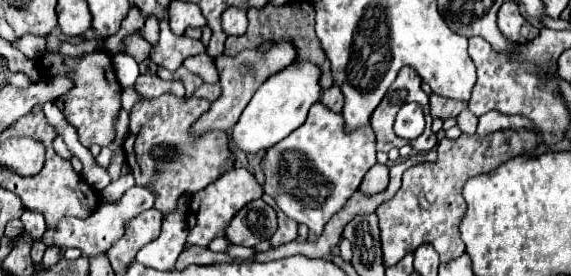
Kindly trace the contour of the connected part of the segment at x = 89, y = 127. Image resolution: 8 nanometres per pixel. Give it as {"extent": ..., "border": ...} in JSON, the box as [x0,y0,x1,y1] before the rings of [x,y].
{"extent":[56,51,120,147],"border":[[[94,51],[82,57],[64,57],[64,69],[72,75],[74,87],[56,99],[58,109],[64,113],[66,121],[76,129],[78,139],[84,147],[100,145],[108,147],[114,141],[114,121],[120,111],[120,91],[116,75],[112,71],[112,59],[104,51]]]}

